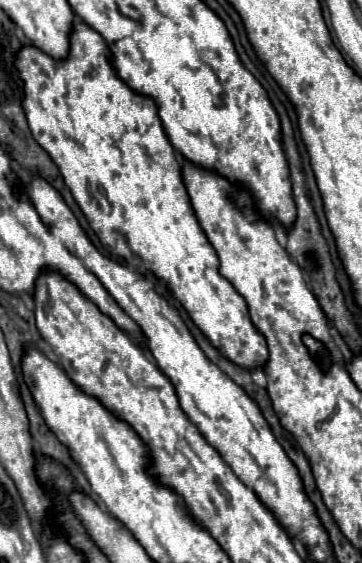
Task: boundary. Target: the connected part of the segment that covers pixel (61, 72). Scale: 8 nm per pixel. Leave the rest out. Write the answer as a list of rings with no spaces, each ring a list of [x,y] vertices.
[[[85,22],[73,24],[69,42],[69,54],[61,60],[55,60],[33,44],[21,46],[21,52],[17,52],[17,72],[21,72],[25,84],[25,100],[21,106],[25,108],[33,138],[59,166],[75,202],[109,252],[119,254],[131,266],[151,270],[159,280],[165,280],[175,300],[185,306],[191,320],[225,358],[243,368],[263,366],[267,360],[265,338],[253,326],[245,300],[237,294],[231,282],[219,274],[219,258],[195,218],[183,186],[181,162],[165,136],[155,102],[147,96],[135,94],[115,74],[103,38]]]

